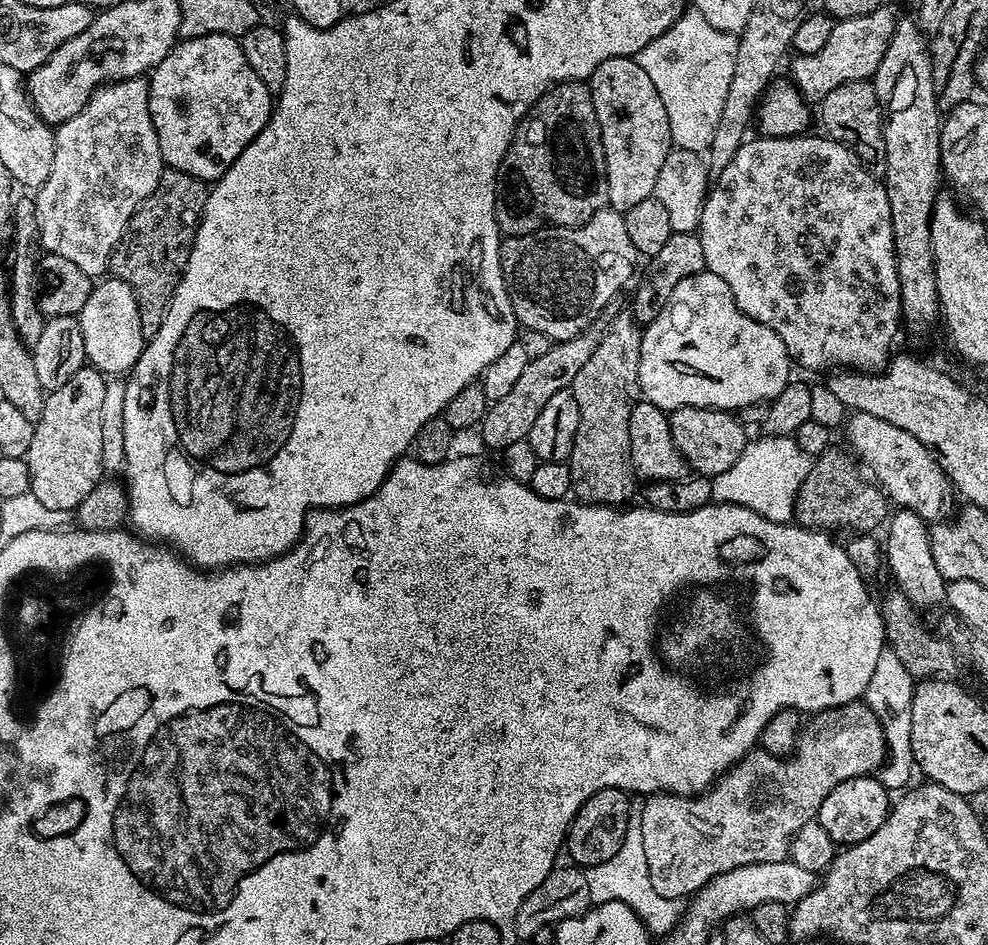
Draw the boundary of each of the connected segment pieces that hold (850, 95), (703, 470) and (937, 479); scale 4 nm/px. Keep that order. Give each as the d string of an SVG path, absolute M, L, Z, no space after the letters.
M872 80L846 82L832 90L819 101L820 124L825 133L839 144L845 144L865 165L883 165L884 162L884 114L878 102L876 85Z
M684 404L668 412L668 421L670 434L674 437L674 446L678 446L682 458L686 458L689 469L709 478L730 470L730 466L738 462L750 439L739 419L723 408L699 408Z
M852 412L843 425L843 432L848 439L847 447L860 455L861 462L873 472L875 483L884 489L893 505L908 508L926 522L943 521L953 511L954 489L948 483L948 475L940 468L932 452L914 438L914 434L906 434L906 430L898 430L898 426L882 422L882 418L874 418L874 414L865 412Z

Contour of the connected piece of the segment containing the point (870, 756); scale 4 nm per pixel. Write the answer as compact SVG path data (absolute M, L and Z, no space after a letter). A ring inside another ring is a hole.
M867 703L843 704L841 708L830 708L826 712L815 713L809 720L812 721L809 724L807 721L806 730L808 726L808 732L804 730L799 733L794 755L791 758L781 758L763 750L753 750L747 752L737 764L732 765L731 769L723 773L716 783L703 794L697 794L691 798L671 794L652 794L645 799L648 801L645 802L644 809L641 812L639 809L638 812L638 820L640 816L638 827L642 834L642 847L645 851L646 866L649 867L651 885L654 886L654 890L658 894L662 894L663 898L668 899L688 898L699 891L700 888L703 888L704 884L710 882L716 875L734 870L735 867L750 866L751 863L778 862L785 859L788 856L788 847L792 845L792 836L798 834L798 830L802 826L806 826L806 822L817 819L826 794L830 794L830 790L834 790L834 786L838 786L838 782L846 782L855 776L866 776L883 769L886 763L884 731L880 725L880 719L876 717L875 712L868 707Z

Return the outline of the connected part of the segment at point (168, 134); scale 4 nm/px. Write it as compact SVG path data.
M206 34L199 36L193 40L181 39L175 48L170 49L166 54L166 58L162 58L162 62L158 62L158 66L153 68L147 77L148 82L148 109L150 110L150 118L154 122L154 130L158 134L158 146L162 150L162 158L168 168L177 168L186 174L190 174L194 178L205 182L215 182L223 176L224 171L242 154L242 150L246 150L246 146L255 138L260 131L268 124L268 119L272 116L274 107L273 93L268 91L268 87L262 82L262 78L258 78L258 74L254 74L254 70L250 70L250 62L246 62L246 54L242 50L239 39L235 36L227 36L226 34Z

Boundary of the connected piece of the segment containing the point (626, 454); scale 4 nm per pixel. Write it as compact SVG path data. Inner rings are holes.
M624 310L612 320L612 325L603 331L594 354L590 354L586 366L578 370L578 378L572 383L572 393L578 402L578 434L574 434L574 450L566 461L572 479L571 495L585 504L624 506L638 492L638 477L630 458L630 410L641 399L640 351L642 328L636 323L631 311Z

